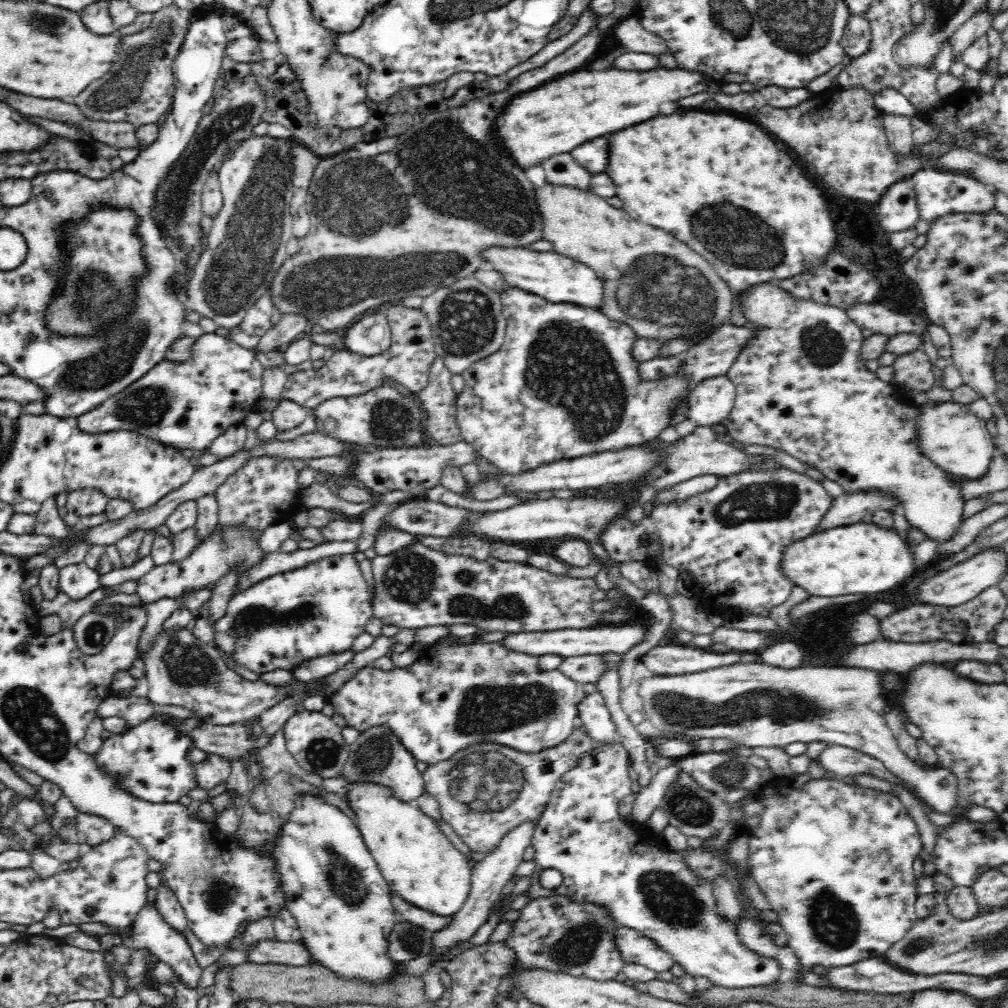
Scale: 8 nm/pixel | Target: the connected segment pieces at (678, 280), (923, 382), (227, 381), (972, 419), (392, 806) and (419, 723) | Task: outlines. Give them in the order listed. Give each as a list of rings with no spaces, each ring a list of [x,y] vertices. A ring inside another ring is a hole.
[[[546,182],[534,191],[543,222],[543,239],[550,241],[557,253],[589,266],[596,276],[600,276],[600,280],[604,281],[604,292],[599,311],[610,320],[626,322],[637,338],[655,338],[662,344],[672,338],[695,338],[694,345],[730,323],[732,290],[718,277],[715,268],[687,244],[678,242],[660,228],[636,222],[623,209],[609,206],[592,190],[554,186]]]
[[[923,350],[896,355],[892,366],[895,369],[895,377],[890,384],[894,387],[916,392],[928,392],[928,390],[936,388],[937,382],[932,371],[932,363]]]
[[[215,332],[204,333],[194,340],[192,356],[188,362],[178,364],[164,358],[142,378],[104,400],[98,408],[78,415],[77,425],[82,432],[88,434],[132,430],[169,447],[206,451],[215,438],[226,432],[230,426],[242,424],[248,414],[257,409],[258,402],[263,396],[264,370],[265,367],[258,361],[254,351]]]
[[[953,400],[948,402],[937,401],[934,406],[918,405],[921,414],[917,417],[916,431],[918,431],[918,447],[926,457],[930,458],[934,464],[947,473],[969,478],[971,481],[987,473],[986,470],[988,470],[989,464],[997,456],[997,448],[994,441],[992,441],[993,436],[986,429],[986,422],[975,416],[968,407],[969,405],[954,402]]]
[[[371,782],[348,784],[349,793],[346,802],[355,814],[355,822],[363,836],[366,846],[375,858],[382,876],[396,893],[409,904],[427,910],[438,916],[453,916],[466,903],[469,896],[472,868],[467,857],[460,853],[446,835],[440,831],[436,821],[424,814],[414,803],[396,798],[391,788]]]
[[[442,642],[436,648],[428,650],[426,654],[410,664],[408,668],[393,669],[393,670],[378,670],[373,666],[365,667],[362,671],[350,680],[343,688],[340,688],[336,693],[327,697],[327,702],[332,705],[335,713],[341,714],[346,721],[347,726],[356,728],[358,732],[362,733],[372,726],[387,726],[406,747],[406,751],[410,755],[414,755],[414,759],[418,762],[424,762],[427,765],[434,765],[446,761],[454,756],[458,751],[475,746],[475,744],[482,744],[482,742],[497,742],[504,744],[504,747],[512,748],[519,752],[536,753],[544,752],[548,748],[555,748],[561,742],[564,742],[570,736],[570,733],[576,727],[580,727],[578,721],[577,704],[583,700],[584,694],[582,685],[570,678],[567,678],[560,669],[544,671],[538,666],[539,658],[536,656],[524,654],[522,652],[515,652],[505,648],[499,642],[472,642],[471,644],[449,644],[449,642]]]

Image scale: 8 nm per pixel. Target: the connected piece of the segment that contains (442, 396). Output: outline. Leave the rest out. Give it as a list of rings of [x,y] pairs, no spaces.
[[[436,356],[428,372],[426,388],[416,394],[426,413],[422,429],[430,442],[438,445],[462,441],[460,425],[457,423],[457,394],[450,383],[452,375],[443,360]]]

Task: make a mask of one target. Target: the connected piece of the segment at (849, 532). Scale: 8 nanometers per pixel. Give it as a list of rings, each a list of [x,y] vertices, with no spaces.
[[[872,524],[832,528],[828,532],[812,534],[800,540],[800,544],[794,542],[792,548],[782,552],[780,569],[796,586],[806,588],[812,596],[886,592],[914,574],[914,554],[900,534]]]

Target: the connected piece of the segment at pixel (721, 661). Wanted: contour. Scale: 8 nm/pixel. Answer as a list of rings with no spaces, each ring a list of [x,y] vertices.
[[[678,645],[658,646],[640,658],[646,669],[653,675],[677,676],[695,674],[714,668],[738,665],[739,663],[760,663],[756,654],[728,651],[713,653],[698,647],[680,647]]]

